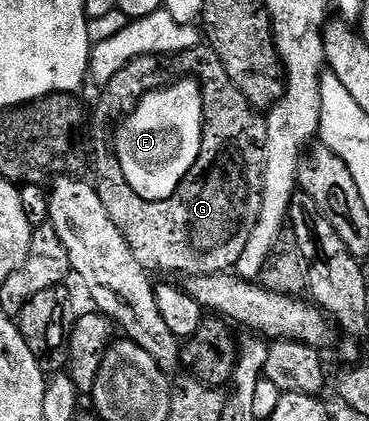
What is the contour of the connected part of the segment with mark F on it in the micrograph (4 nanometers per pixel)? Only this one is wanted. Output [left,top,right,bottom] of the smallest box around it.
[113,77,203,201]

